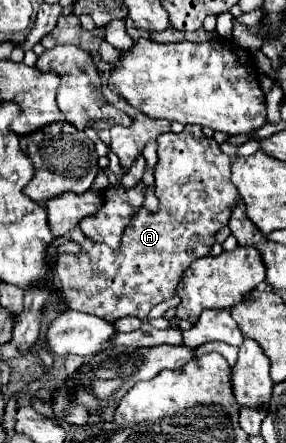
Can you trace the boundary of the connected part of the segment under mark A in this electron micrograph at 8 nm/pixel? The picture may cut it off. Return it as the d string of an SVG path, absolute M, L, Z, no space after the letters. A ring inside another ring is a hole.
M184 126L180 134L162 134L158 138L158 164L154 168L156 196L160 200L158 212L148 214L144 208L138 210L136 218L132 218L132 222L126 226L118 250L94 244L88 252L58 256L56 276L60 280L64 300L68 300L68 308L96 314L108 322L116 322L126 316L136 316L142 320L156 304L168 300L174 294L188 264L206 256L210 246L216 242L214 234L228 224L230 204L234 204L238 196L234 184L230 182L230 164L232 160L222 154L218 142L204 136L202 126Z

